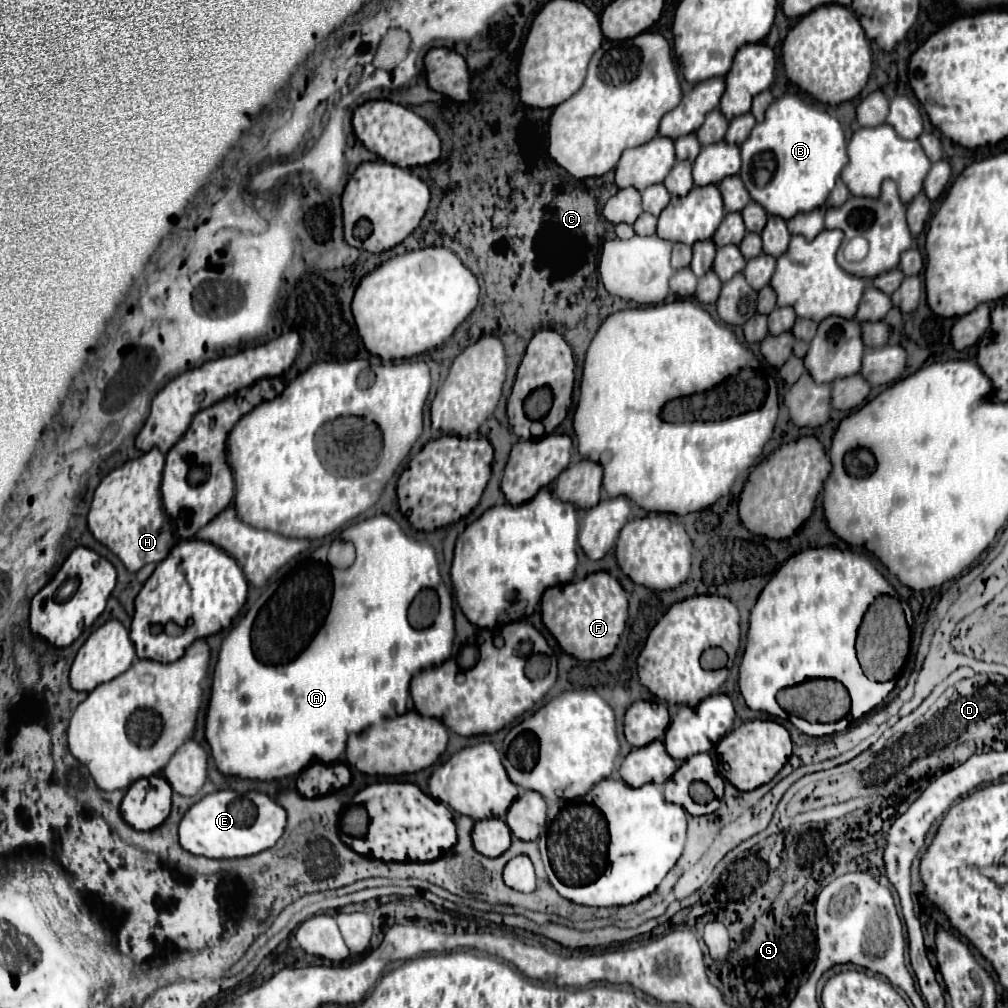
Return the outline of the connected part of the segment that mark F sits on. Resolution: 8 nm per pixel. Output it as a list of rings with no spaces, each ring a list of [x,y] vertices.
[[[597,571],[581,581],[549,587],[541,599],[541,617],[545,627],[557,639],[565,653],[581,661],[609,657],[627,623],[627,593],[607,571]]]

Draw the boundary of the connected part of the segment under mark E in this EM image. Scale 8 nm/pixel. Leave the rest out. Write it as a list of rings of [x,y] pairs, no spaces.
[[[215,791],[195,803],[179,823],[179,843],[193,855],[211,859],[233,859],[249,857],[273,847],[285,829],[287,813],[281,805],[269,799],[265,793],[237,793],[237,791]]]

